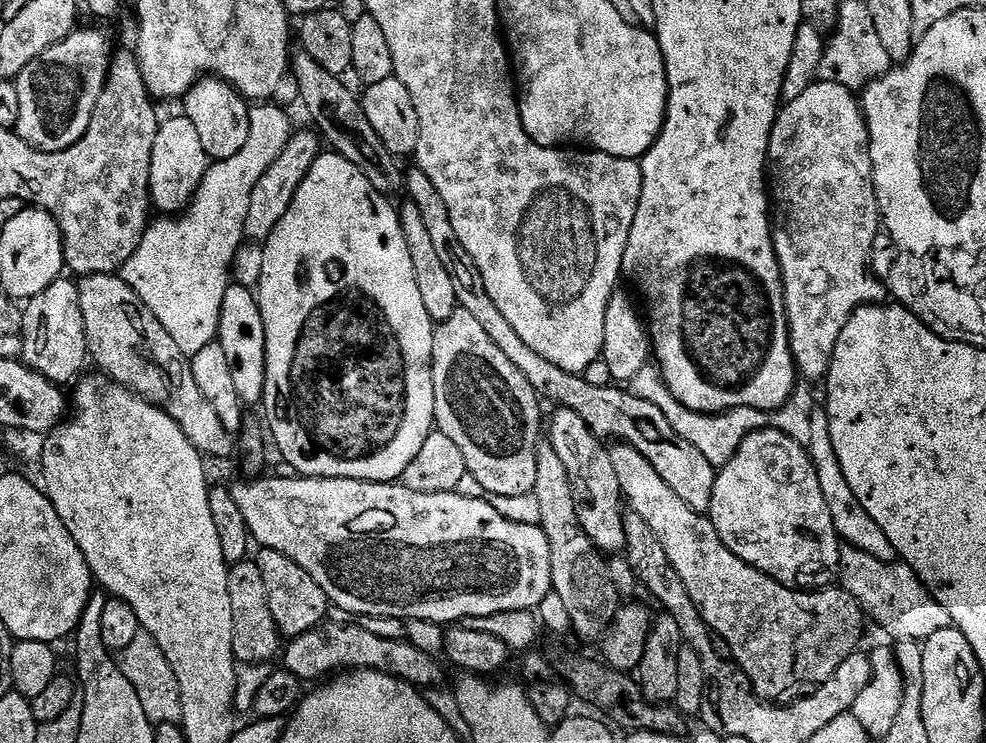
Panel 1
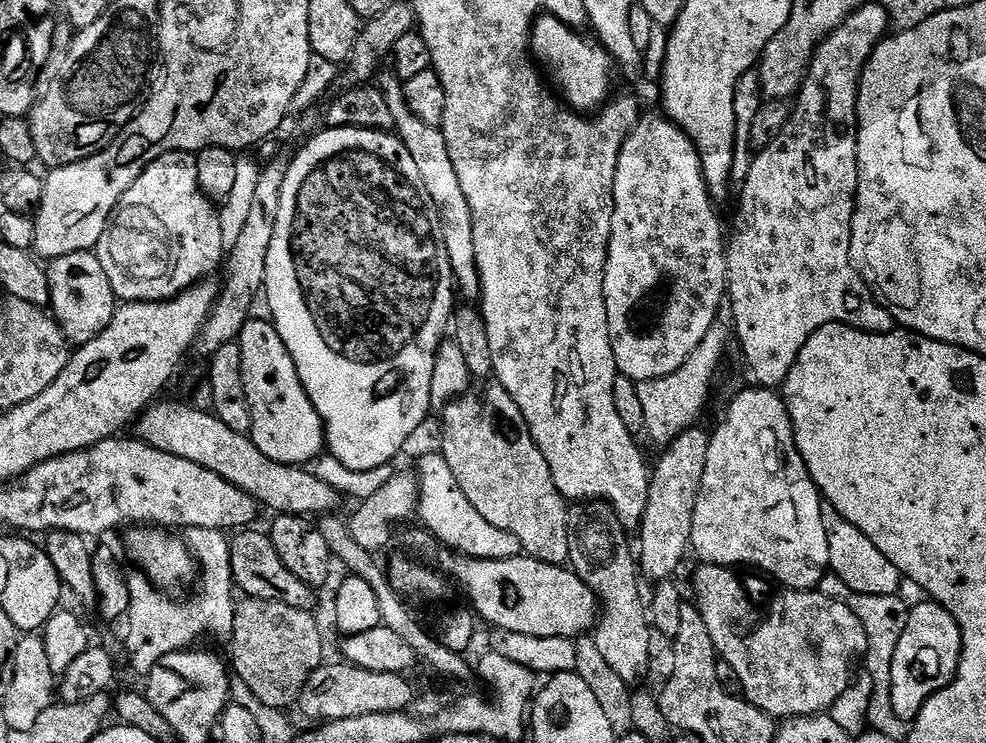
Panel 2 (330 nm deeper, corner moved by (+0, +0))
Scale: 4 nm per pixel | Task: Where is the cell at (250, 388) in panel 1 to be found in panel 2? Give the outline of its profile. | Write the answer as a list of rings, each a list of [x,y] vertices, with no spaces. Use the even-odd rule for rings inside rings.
[[[249,318],[240,331],[238,343],[242,354],[242,382],[252,415],[250,435],[254,446],[274,462],[307,465],[307,460],[325,451],[324,423],[298,378],[294,358],[290,358],[275,324]]]

